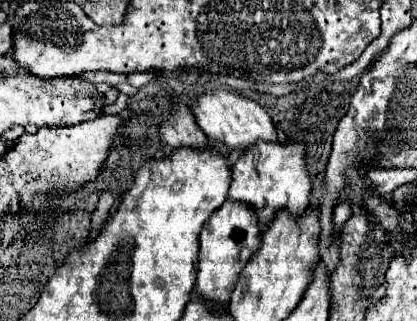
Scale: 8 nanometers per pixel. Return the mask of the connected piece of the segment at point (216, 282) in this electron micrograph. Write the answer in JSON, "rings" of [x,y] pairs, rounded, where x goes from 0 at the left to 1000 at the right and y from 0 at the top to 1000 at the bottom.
{"rings":[[[542,620],[528,651],[518,651],[504,682],[489,695],[480,726],[480,813],[475,813],[475,875],[470,875],[470,913],[499,944],[528,944],[547,950],[556,900],[566,894],[566,875],[576,863],[576,844],[604,801],[604,788],[619,782],[628,751],[628,720],[614,682],[614,664],[600,639]]]}

